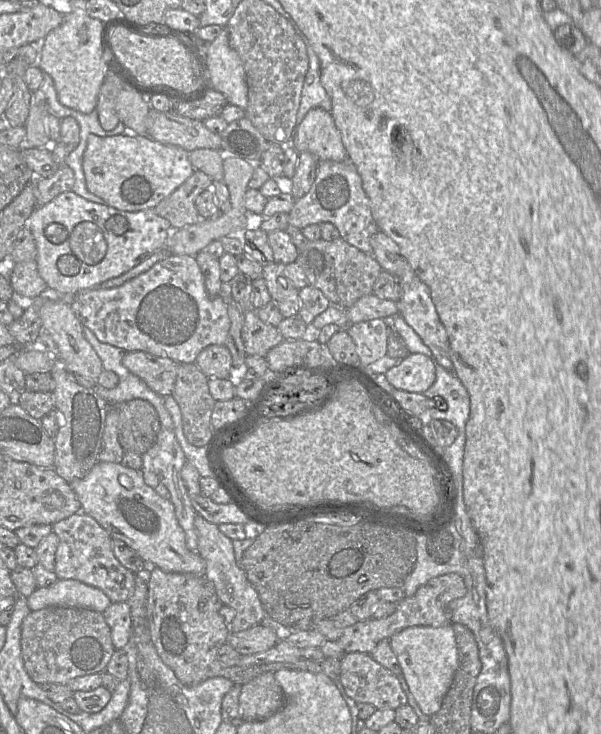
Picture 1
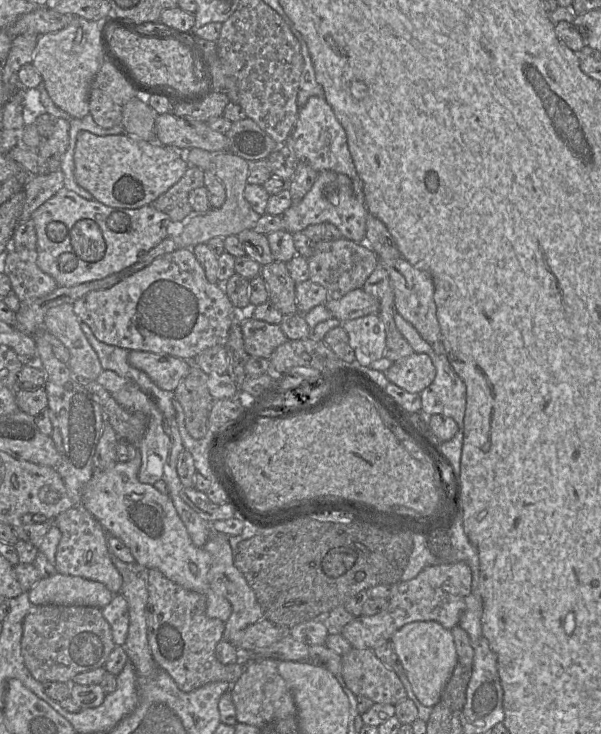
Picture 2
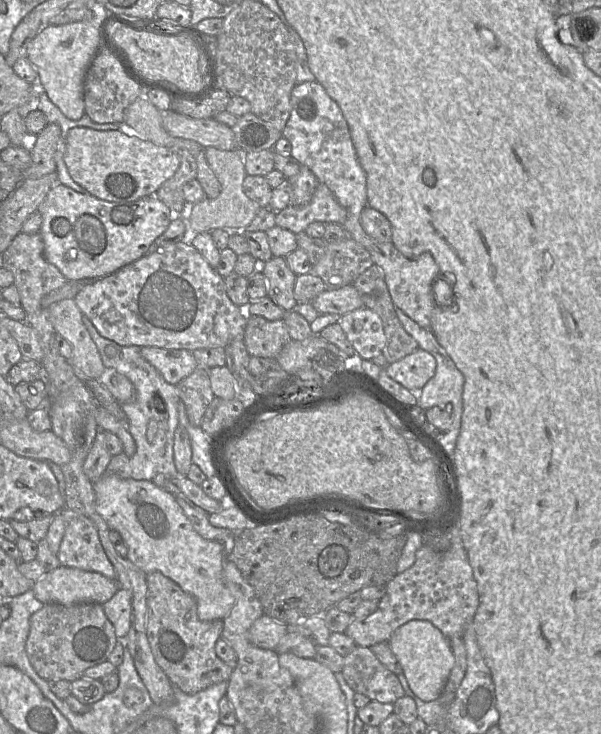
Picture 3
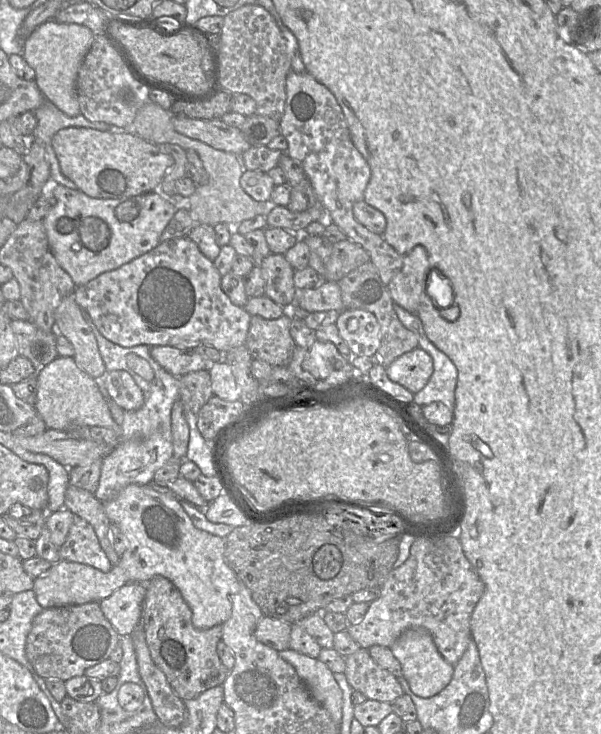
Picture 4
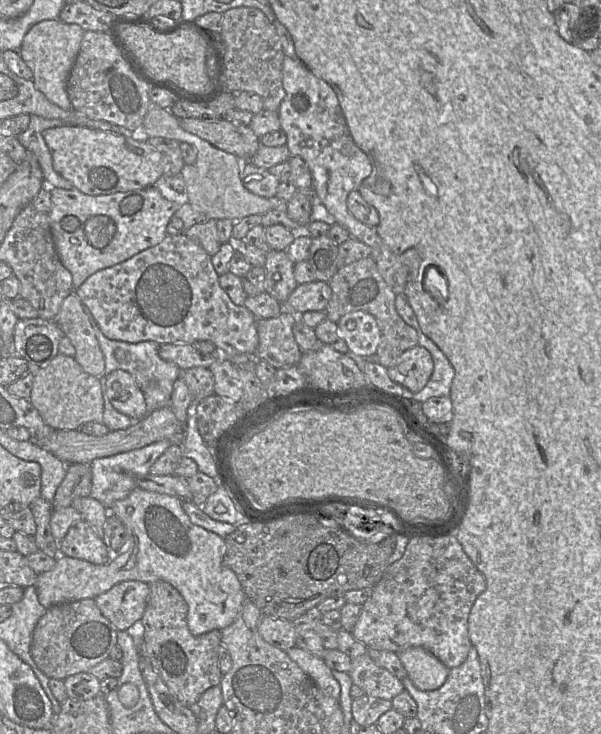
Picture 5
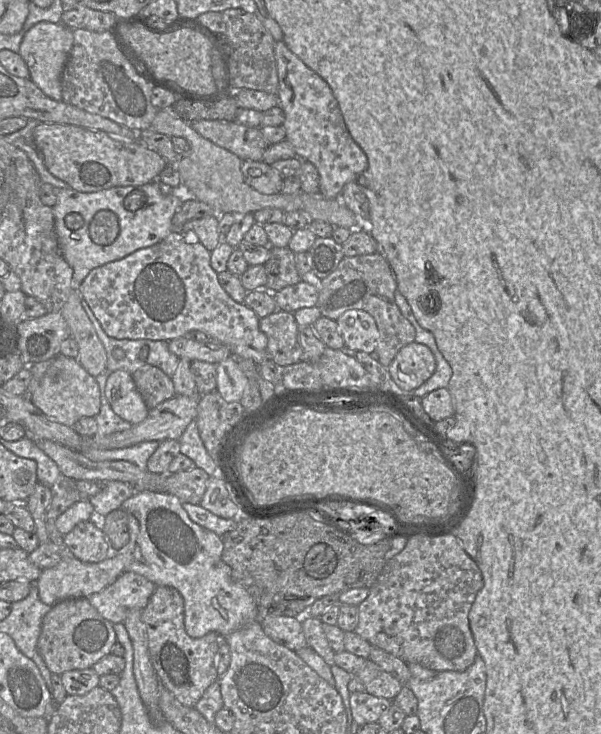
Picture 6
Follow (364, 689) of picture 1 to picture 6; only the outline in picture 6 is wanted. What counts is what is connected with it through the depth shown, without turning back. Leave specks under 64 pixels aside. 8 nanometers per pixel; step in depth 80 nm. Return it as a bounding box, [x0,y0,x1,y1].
[353,659,403,701]

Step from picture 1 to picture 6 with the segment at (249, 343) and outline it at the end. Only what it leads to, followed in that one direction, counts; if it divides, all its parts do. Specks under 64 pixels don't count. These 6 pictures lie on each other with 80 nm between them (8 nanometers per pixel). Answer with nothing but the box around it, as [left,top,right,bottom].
[259,310,304,368]

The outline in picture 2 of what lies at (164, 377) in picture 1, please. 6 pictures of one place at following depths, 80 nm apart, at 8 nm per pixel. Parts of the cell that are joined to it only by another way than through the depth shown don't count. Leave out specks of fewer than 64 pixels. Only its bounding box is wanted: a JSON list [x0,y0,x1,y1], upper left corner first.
[129,351,191,392]

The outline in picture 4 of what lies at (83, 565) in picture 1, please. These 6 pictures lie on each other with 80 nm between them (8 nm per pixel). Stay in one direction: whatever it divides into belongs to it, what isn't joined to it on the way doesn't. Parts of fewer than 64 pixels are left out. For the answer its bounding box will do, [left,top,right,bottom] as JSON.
[59,516,113,572]

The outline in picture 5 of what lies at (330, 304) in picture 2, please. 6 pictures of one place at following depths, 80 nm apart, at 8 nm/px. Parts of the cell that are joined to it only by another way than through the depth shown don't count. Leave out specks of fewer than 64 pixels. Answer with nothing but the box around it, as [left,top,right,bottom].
[282,280,330,316]

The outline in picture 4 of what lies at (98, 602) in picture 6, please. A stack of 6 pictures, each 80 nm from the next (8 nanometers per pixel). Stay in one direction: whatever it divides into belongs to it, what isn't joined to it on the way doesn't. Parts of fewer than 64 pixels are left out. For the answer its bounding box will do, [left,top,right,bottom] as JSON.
[99,583,146,636]

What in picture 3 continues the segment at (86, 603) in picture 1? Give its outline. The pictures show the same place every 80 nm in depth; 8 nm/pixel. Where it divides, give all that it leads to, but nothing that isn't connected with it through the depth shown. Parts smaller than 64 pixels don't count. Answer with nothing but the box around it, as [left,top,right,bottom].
[31,565,119,605]

